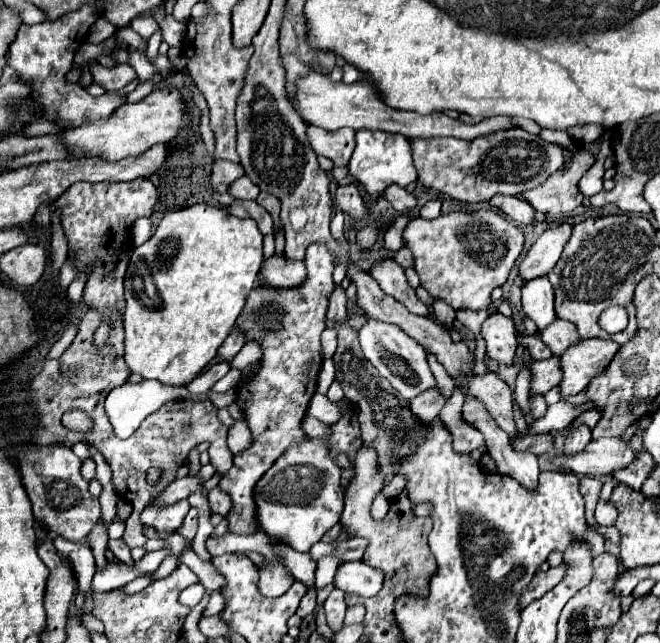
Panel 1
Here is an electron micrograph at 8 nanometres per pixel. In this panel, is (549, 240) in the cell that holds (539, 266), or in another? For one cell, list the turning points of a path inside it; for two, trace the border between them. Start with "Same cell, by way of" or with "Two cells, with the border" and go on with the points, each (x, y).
Same cell, by way of (548, 254)

